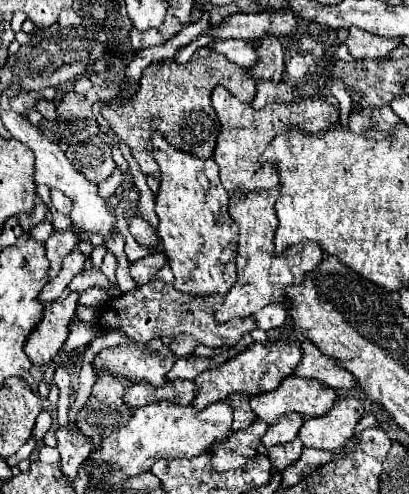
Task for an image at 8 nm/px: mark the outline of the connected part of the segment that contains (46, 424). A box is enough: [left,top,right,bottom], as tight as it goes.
[32,413,52,441]

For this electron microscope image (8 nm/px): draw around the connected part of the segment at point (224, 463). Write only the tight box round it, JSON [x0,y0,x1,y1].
[208,421,268,473]

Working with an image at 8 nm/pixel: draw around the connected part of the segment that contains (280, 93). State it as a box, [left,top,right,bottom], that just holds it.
[252,81,293,109]

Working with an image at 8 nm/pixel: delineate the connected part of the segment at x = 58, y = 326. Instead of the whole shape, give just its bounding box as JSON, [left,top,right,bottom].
[24,293,78,365]

